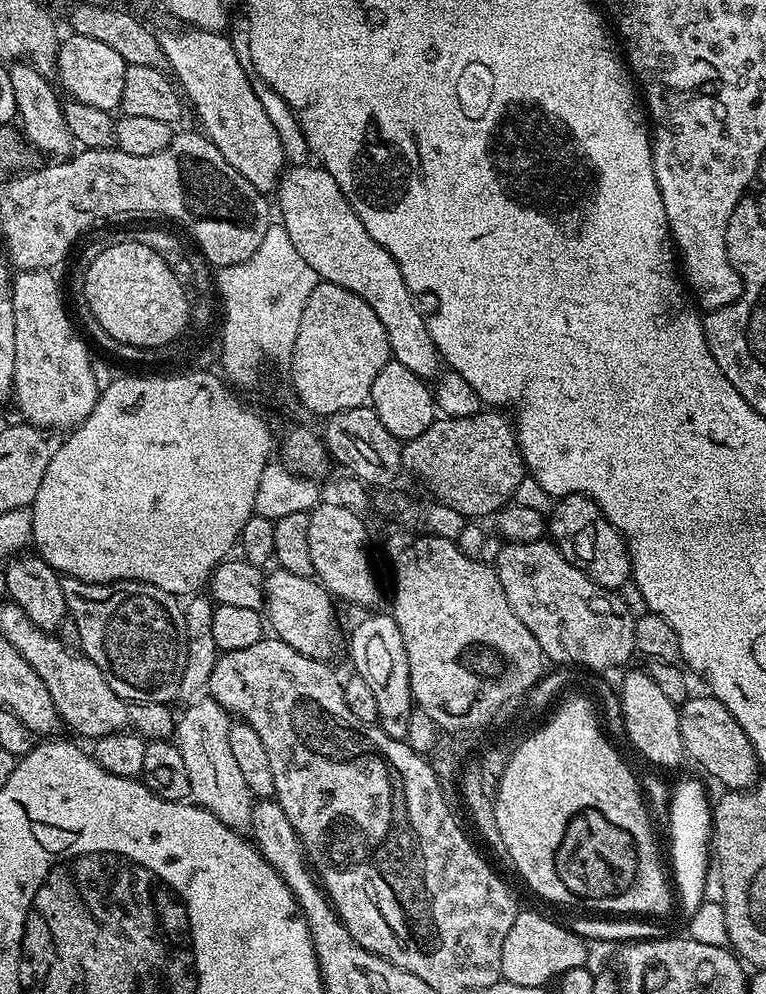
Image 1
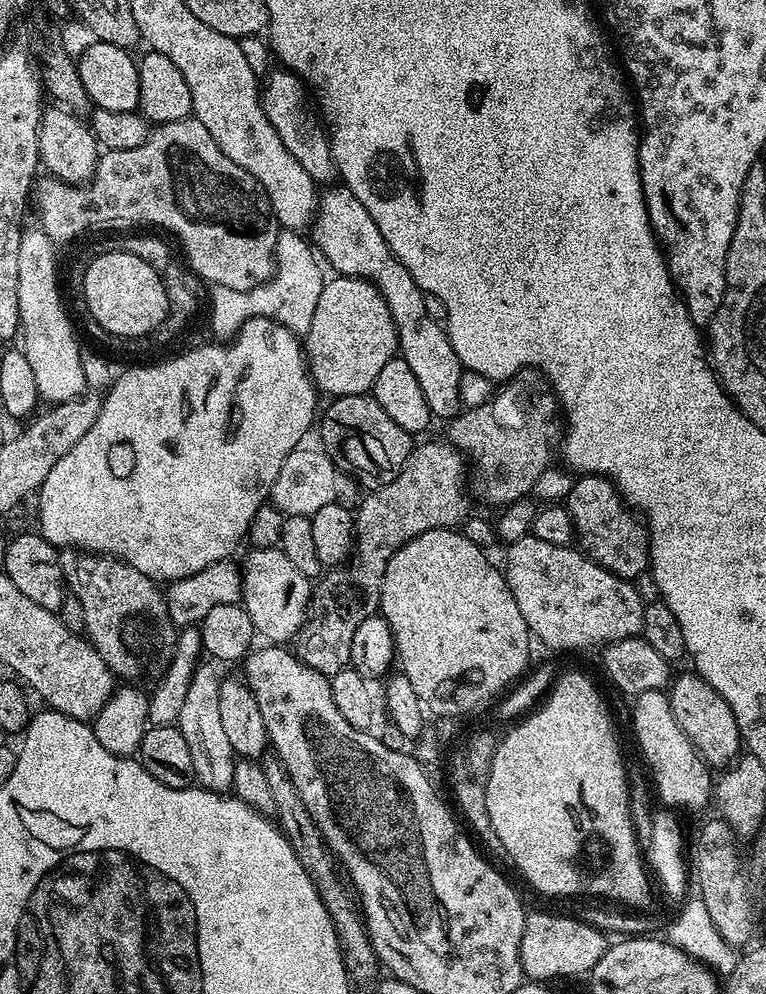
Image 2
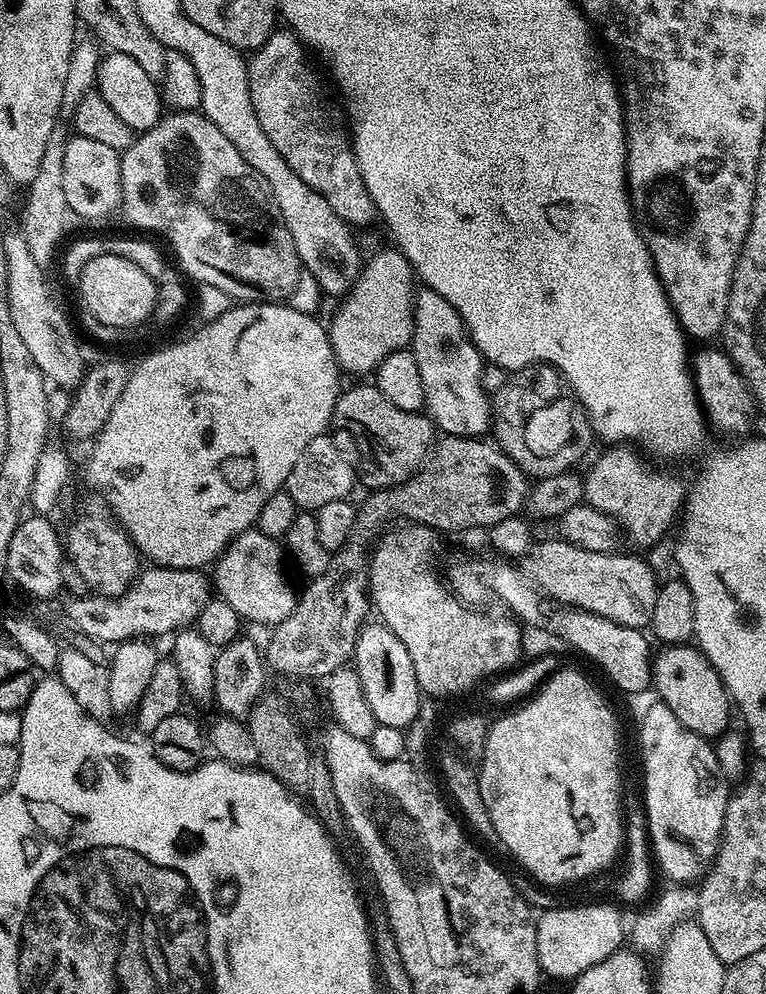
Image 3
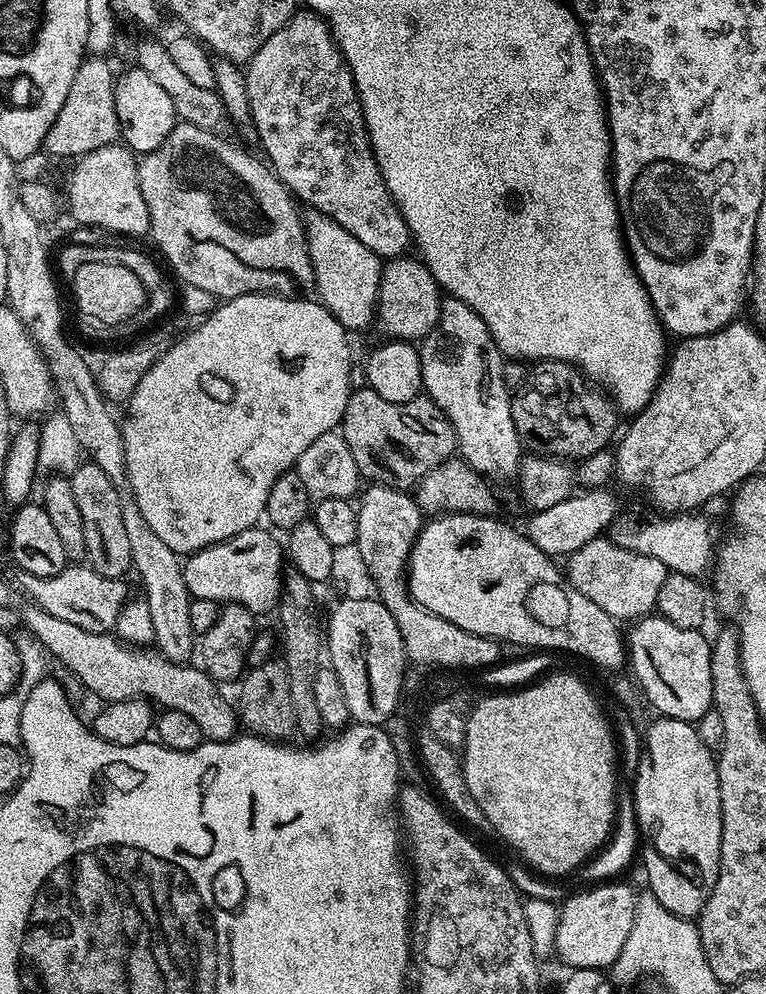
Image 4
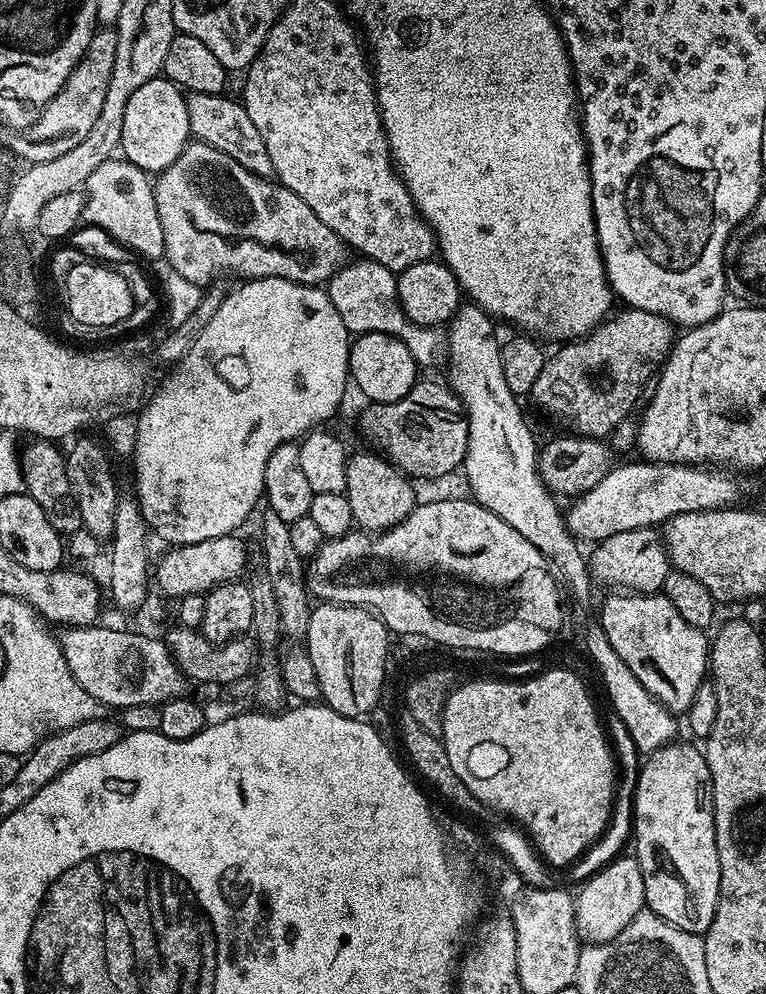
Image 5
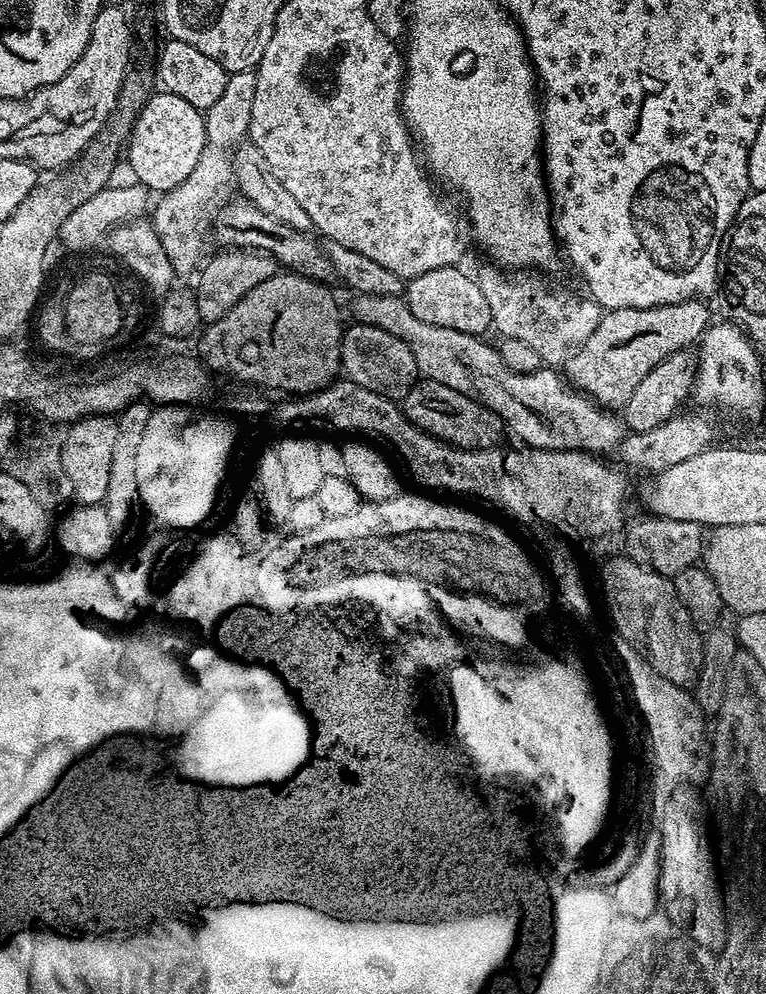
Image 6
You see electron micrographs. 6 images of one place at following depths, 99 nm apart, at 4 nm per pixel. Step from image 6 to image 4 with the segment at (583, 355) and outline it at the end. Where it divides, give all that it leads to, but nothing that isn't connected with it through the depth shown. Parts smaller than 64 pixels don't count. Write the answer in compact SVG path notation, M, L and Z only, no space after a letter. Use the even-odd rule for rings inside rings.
M542 360L533 363L530 371L525 375L522 387L511 397L511 401L514 426L522 437L523 443L527 447L529 444L532 447L529 449L537 453L567 458L572 462L581 462L603 448L608 448L618 421L618 409L611 399L603 391L589 387L580 369L561 360Z

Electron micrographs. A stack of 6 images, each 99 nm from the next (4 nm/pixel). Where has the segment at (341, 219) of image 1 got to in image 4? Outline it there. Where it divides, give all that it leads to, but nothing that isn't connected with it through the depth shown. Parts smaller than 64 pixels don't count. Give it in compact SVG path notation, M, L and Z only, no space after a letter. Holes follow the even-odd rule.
M445 295L440 301L440 321L429 336L419 341L418 351L424 383L423 395L430 397L440 407L442 414L446 414L456 435L459 455L485 478L496 481L504 480L507 476L515 477L520 467L522 437L514 426L510 390L504 385L502 354L486 322L478 318L478 314L470 310L466 302Z

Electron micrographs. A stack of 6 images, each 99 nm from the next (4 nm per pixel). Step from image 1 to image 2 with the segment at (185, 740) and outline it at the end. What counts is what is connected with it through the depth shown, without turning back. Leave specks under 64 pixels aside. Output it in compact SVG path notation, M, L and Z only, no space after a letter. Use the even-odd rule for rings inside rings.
M197 667L194 678L190 680L186 703L182 706L182 714L178 714L176 724L182 738L186 738L186 746L190 746L190 758L194 761L196 771L195 783L211 792L227 793L232 787L237 759L222 727L222 713L218 703L221 677L204 667Z

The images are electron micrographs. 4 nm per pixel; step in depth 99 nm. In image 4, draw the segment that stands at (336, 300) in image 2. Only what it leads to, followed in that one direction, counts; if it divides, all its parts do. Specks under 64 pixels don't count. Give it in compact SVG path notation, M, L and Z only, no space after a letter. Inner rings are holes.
M412 254L393 256L382 268L375 327L380 327L385 332L385 337L419 342L436 329L436 324L440 321L441 299L441 286L423 260Z

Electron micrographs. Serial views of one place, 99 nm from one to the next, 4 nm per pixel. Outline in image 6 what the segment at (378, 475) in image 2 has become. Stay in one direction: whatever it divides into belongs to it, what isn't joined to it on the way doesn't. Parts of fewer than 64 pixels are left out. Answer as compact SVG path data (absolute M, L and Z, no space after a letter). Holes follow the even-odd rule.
M421 379L403 393L402 411L404 419L419 430L425 437L433 441L443 442L455 449L480 450L492 436L490 413L484 405L469 396L458 394L458 390L450 390L450 386L442 386L442 382Z

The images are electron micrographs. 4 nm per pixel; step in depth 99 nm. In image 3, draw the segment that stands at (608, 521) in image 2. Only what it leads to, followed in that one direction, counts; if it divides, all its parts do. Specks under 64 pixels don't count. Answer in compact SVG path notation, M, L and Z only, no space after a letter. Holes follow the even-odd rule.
M632 446L605 447L594 468L583 477L583 503L611 516L620 525L627 543L629 540L640 548L652 548L667 534L668 527L677 523L686 499L686 484L684 488L683 478L672 472L647 468L643 459Z

